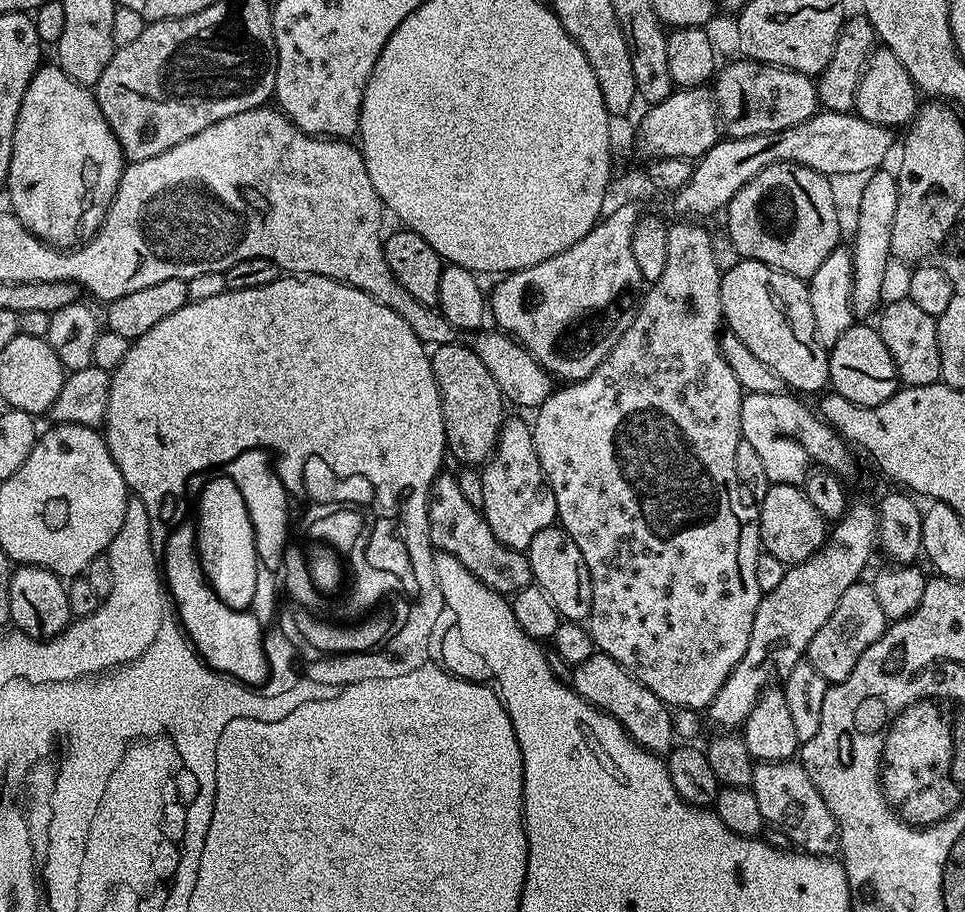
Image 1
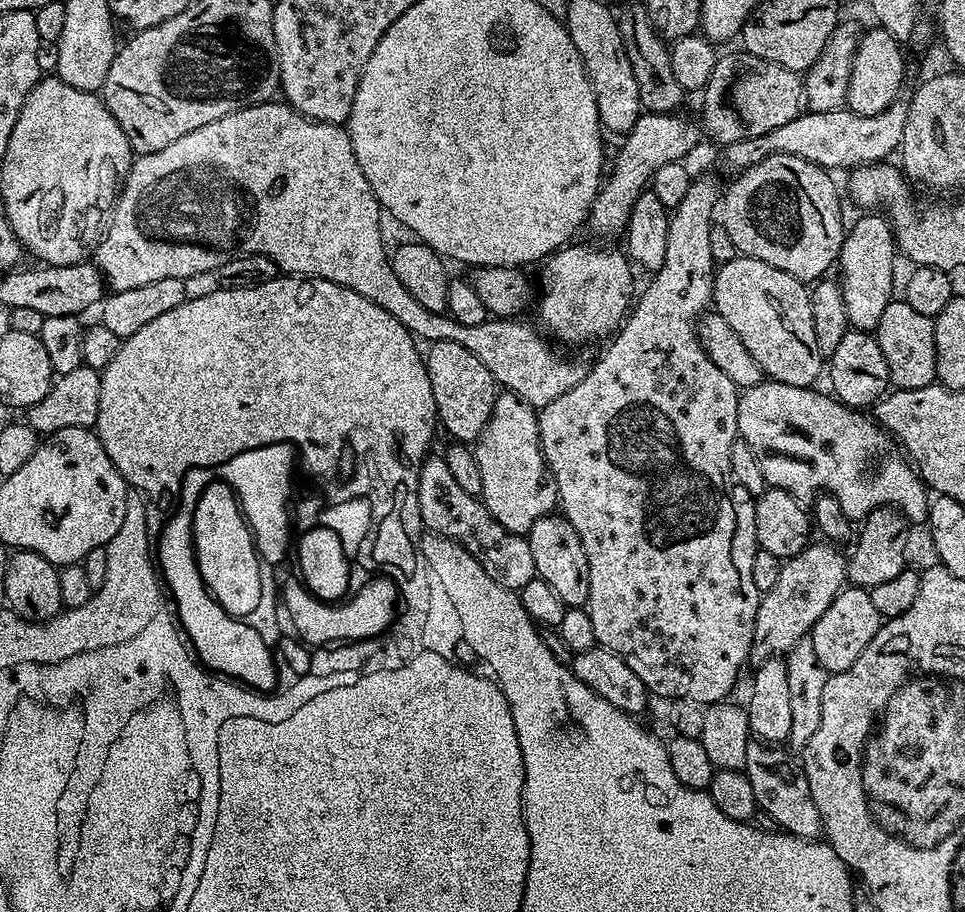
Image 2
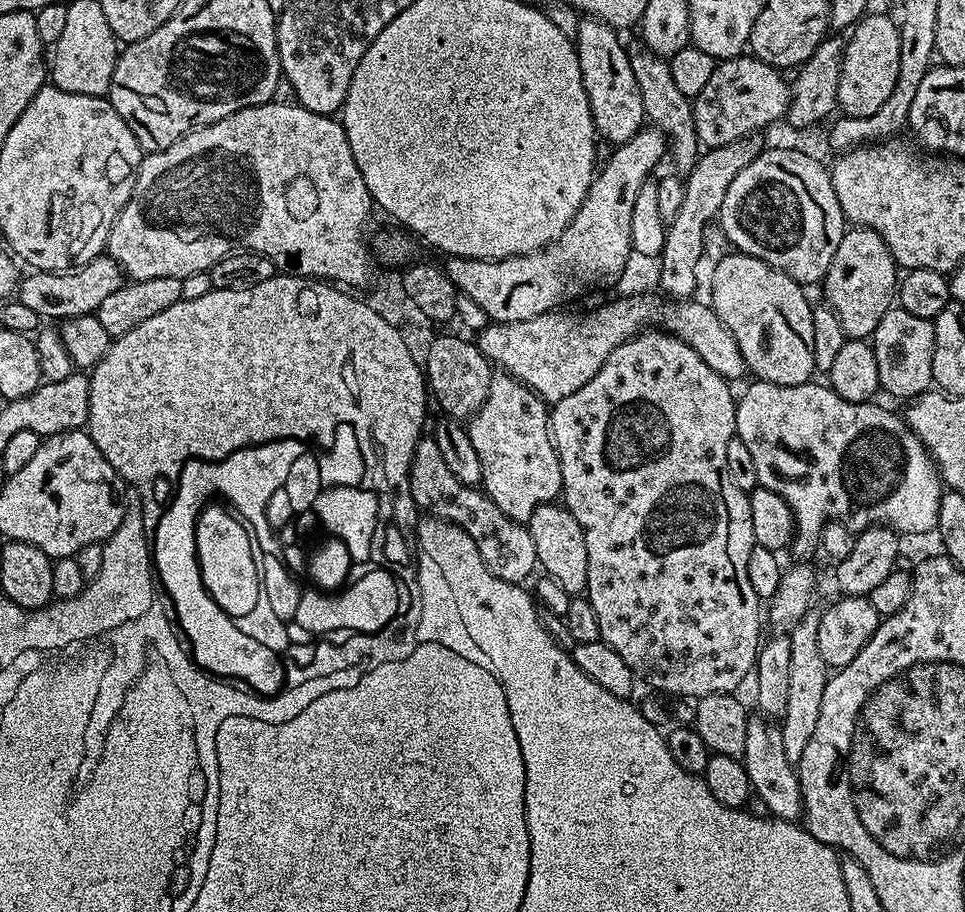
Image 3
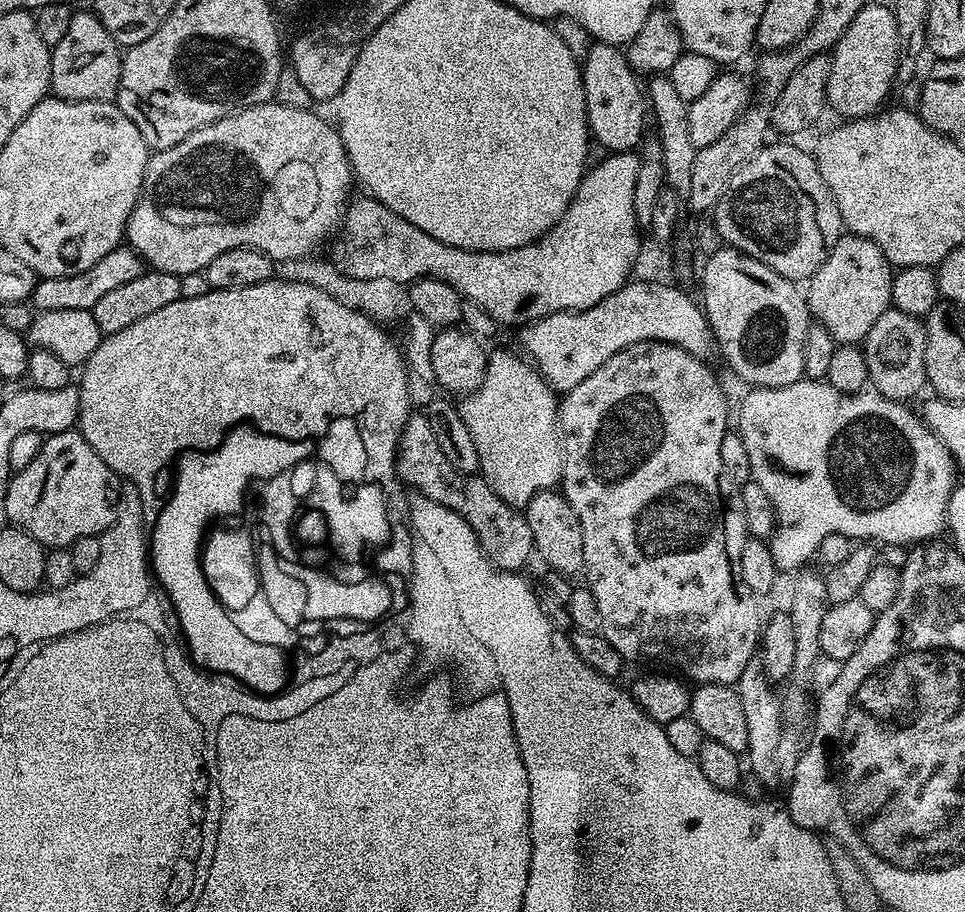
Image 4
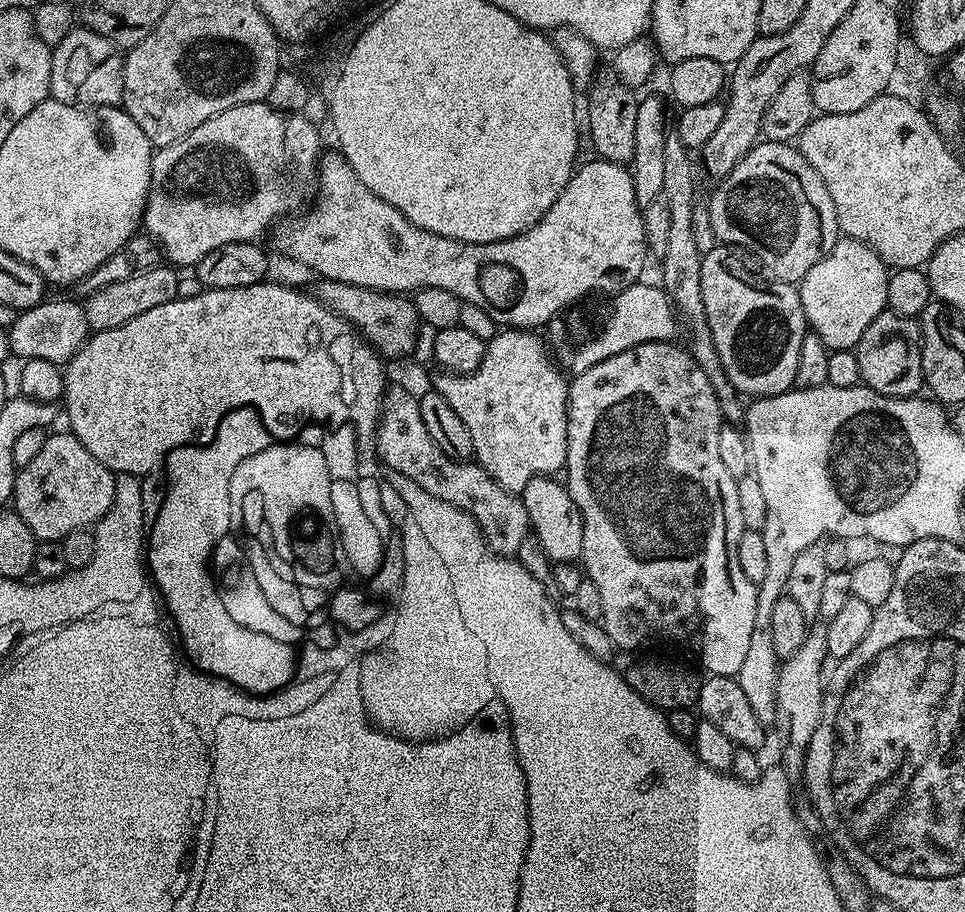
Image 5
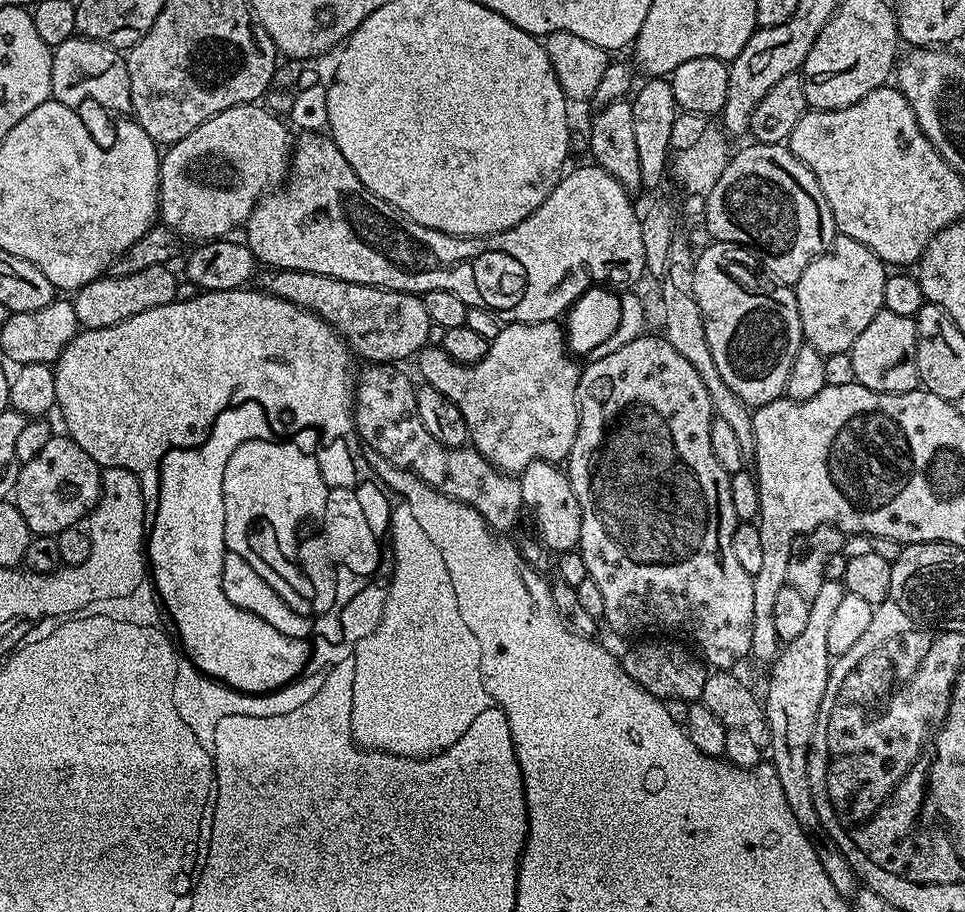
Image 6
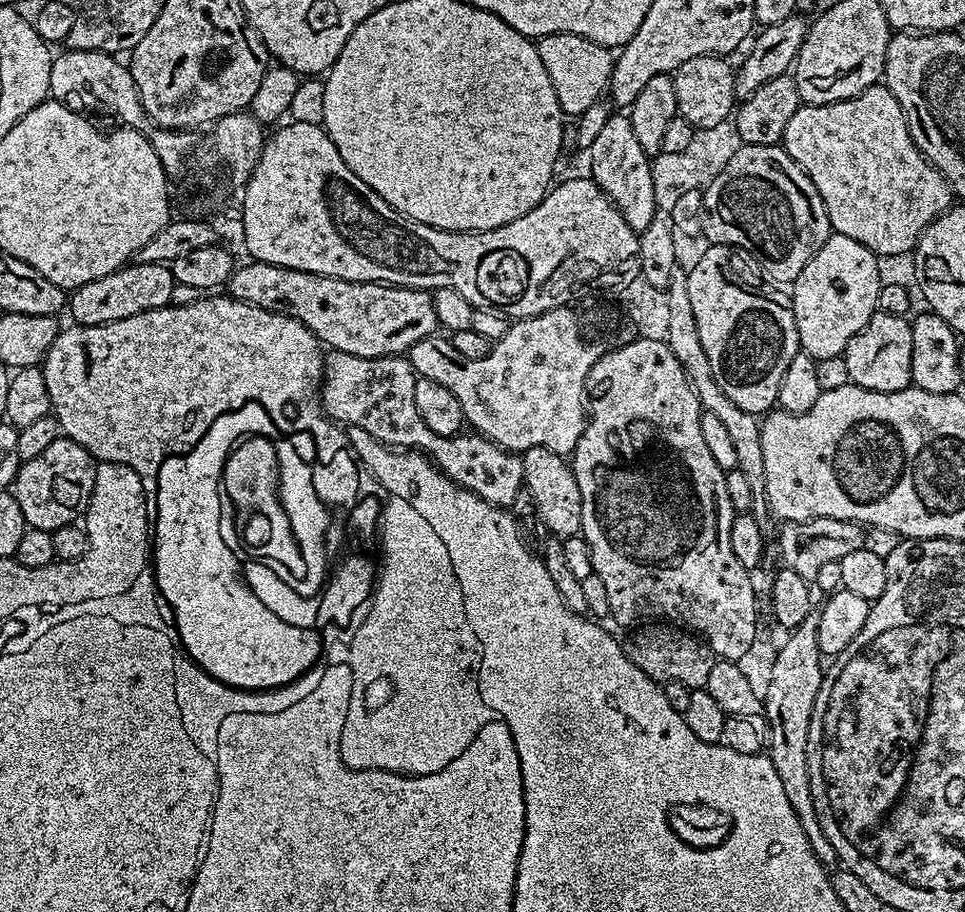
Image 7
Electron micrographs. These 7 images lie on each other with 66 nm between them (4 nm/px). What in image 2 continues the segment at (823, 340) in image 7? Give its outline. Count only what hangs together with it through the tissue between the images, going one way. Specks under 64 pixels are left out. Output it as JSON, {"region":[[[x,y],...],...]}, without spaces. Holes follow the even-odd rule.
{"region":[[[860,214],[856,221],[851,221],[844,241],[840,247],[838,283],[842,298],[846,302],[848,323],[861,332],[872,332],[882,318],[882,310],[894,299],[892,283],[896,280],[896,268],[892,259],[898,256],[896,237],[888,217],[883,214]]]}

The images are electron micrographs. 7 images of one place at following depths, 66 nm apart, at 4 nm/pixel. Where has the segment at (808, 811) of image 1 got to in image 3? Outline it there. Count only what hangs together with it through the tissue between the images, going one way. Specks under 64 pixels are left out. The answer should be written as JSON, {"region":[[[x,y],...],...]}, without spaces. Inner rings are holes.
{"region":[[[749,715],[746,726],[746,750],[742,757],[742,763],[750,778],[750,786],[754,795],[762,798],[762,802],[766,802],[769,813],[775,819],[796,822],[801,819],[804,811],[800,777],[797,769],[786,758],[780,728],[772,724],[775,723],[763,715]]]}

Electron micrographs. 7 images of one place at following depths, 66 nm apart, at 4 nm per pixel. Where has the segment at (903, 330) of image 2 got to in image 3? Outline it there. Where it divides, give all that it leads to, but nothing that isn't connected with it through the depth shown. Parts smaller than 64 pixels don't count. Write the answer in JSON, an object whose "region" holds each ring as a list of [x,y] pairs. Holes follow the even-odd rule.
{"region":[[[893,306],[882,314],[882,322],[873,330],[870,343],[874,350],[874,359],[878,362],[878,382],[881,389],[892,396],[897,396],[900,402],[907,402],[913,396],[921,396],[933,387],[932,363],[934,362],[934,323],[926,318],[918,318],[910,314],[910,310]]]}

